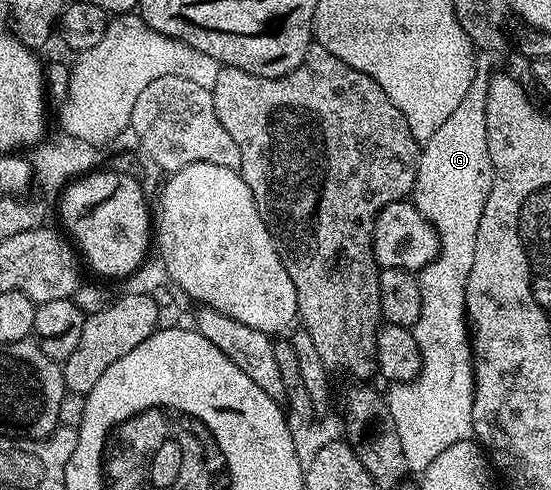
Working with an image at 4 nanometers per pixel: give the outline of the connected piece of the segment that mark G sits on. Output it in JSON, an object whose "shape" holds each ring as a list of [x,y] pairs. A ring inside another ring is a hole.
{"shape":[[[486,50],[475,54],[474,77],[464,99],[448,120],[428,139],[418,155],[418,170],[412,200],[420,215],[438,236],[438,254],[417,274],[420,287],[420,319],[413,325],[414,338],[420,347],[422,370],[415,381],[400,381],[389,386],[384,396],[396,434],[400,437],[401,450],[407,459],[411,474],[426,472],[428,463],[452,447],[452,443],[468,441],[474,437],[472,427],[472,403],[474,402],[474,355],[472,352],[472,329],[466,315],[466,284],[472,271],[472,255],[476,251],[476,227],[480,227],[480,215],[484,203],[488,203],[488,191],[492,191],[494,164],[488,155],[488,131],[486,130],[486,99],[489,81],[496,71],[497,56]]]}

